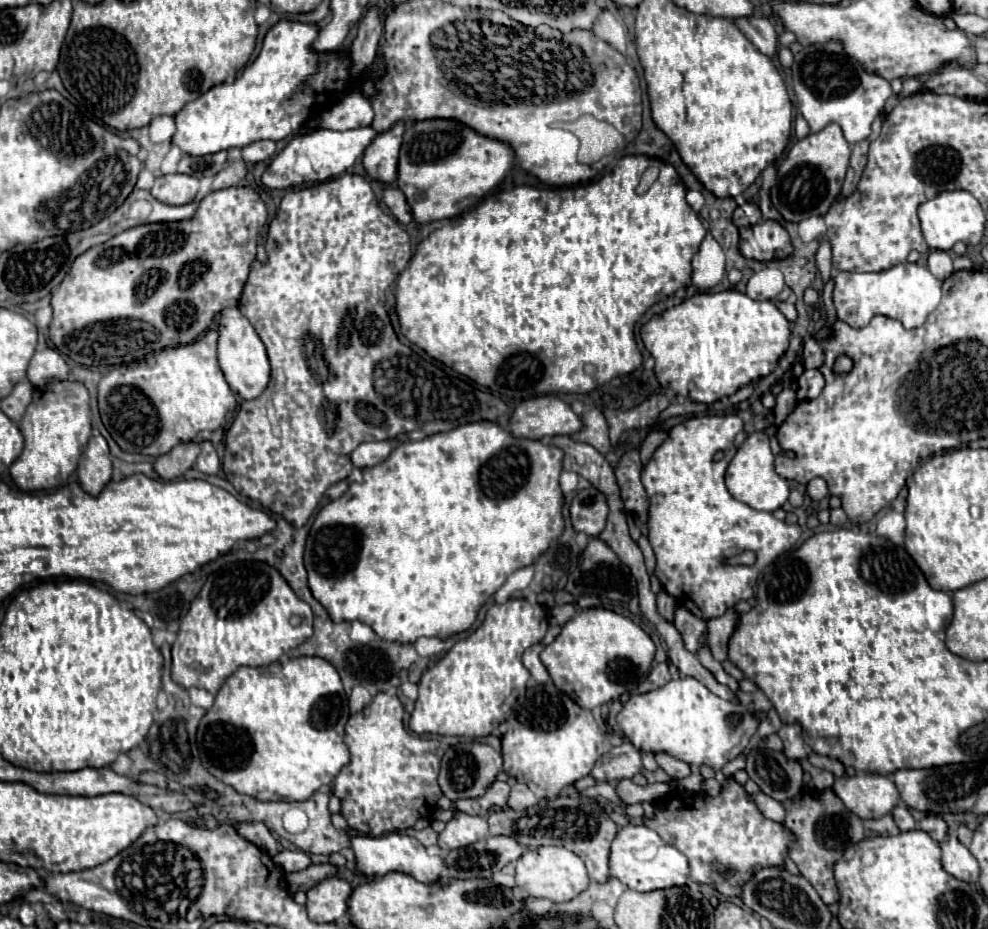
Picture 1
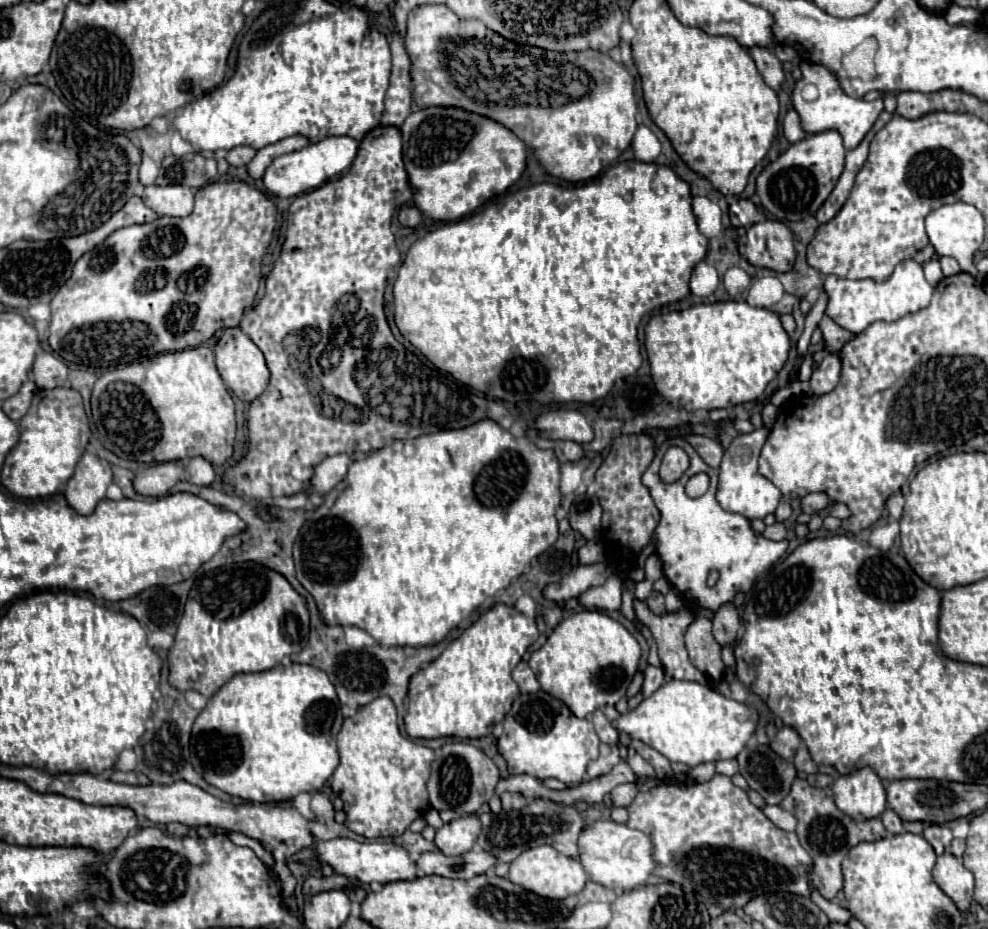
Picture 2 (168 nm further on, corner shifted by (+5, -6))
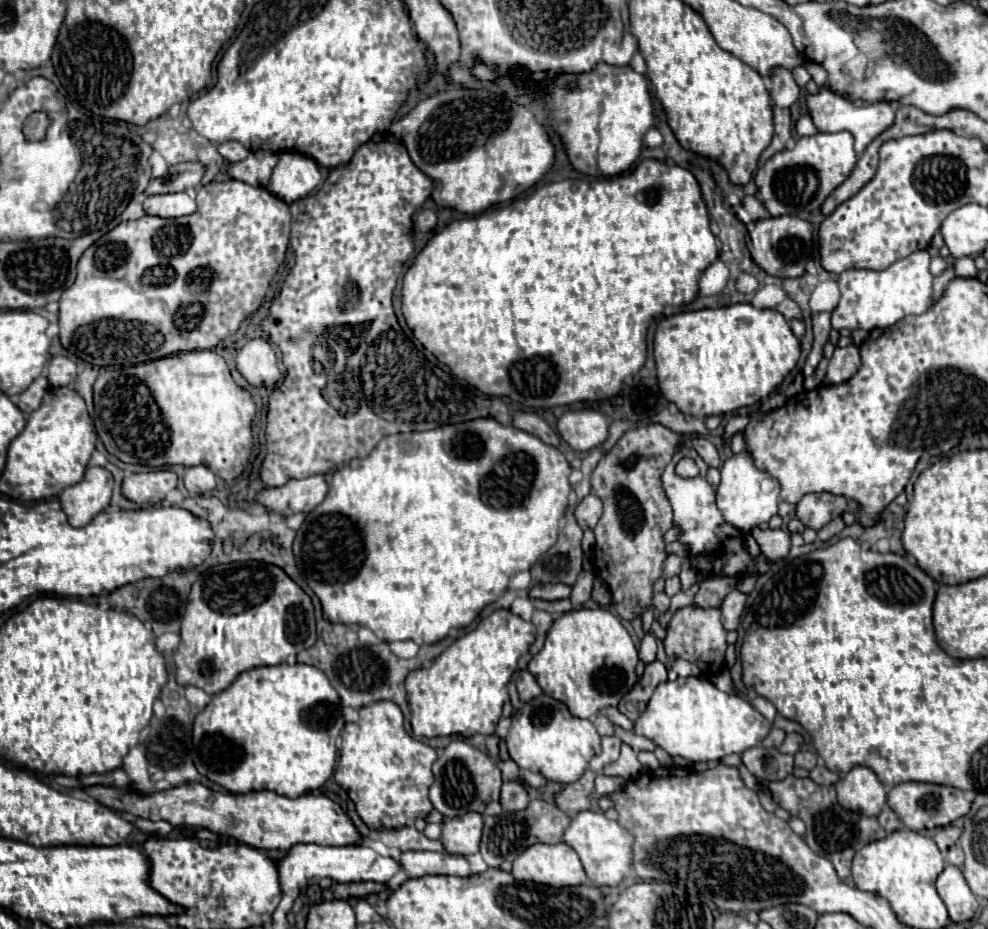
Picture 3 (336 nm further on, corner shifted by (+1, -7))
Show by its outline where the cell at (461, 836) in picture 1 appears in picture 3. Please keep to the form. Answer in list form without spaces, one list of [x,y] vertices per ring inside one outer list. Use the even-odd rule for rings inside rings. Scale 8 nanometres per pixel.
[[[468,812],[444,822],[440,842],[450,854],[476,854],[482,836],[482,816],[478,812]]]

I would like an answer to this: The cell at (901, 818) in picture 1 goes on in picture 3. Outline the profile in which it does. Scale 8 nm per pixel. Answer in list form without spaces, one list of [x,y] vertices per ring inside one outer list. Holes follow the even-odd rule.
[[[888,806],[878,814],[878,822],[880,822],[882,828],[886,830],[886,834],[890,834],[890,832],[894,832],[894,830],[900,828],[900,820],[898,820],[898,816],[896,816]]]

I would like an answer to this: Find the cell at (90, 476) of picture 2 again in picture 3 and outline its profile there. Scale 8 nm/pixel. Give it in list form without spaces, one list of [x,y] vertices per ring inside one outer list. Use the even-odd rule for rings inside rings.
[[[88,466],[84,480],[68,486],[58,498],[70,526],[86,526],[98,512],[106,510],[112,498],[112,484],[112,474],[106,468]]]

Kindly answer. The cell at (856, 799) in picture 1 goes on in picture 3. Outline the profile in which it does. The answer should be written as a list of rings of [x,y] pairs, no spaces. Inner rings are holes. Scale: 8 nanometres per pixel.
[[[854,766],[836,782],[838,802],[858,814],[878,816],[886,804],[886,790],[878,776],[866,766]]]

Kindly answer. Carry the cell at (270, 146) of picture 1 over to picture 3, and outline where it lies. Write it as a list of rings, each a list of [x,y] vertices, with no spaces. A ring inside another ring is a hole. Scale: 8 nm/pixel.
[[[228,140],[228,142],[218,144],[218,152],[220,152],[228,162],[240,162],[240,160],[244,160],[244,158],[248,156],[248,150],[246,150],[242,144],[238,144],[236,140]]]

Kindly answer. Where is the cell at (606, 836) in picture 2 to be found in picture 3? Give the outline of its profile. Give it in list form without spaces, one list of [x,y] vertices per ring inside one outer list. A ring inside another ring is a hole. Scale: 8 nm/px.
[[[576,812],[564,832],[564,842],[570,844],[582,860],[586,876],[596,886],[618,886],[628,870],[632,870],[632,836],[618,822],[608,820],[602,812]]]

